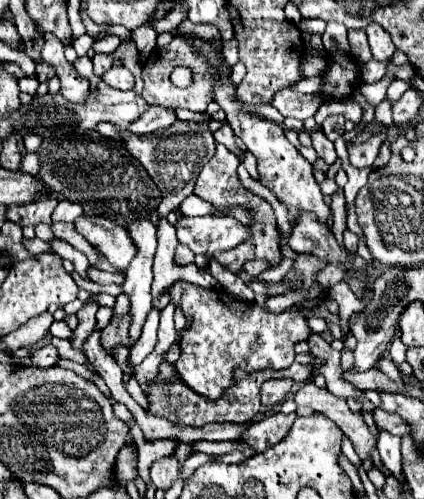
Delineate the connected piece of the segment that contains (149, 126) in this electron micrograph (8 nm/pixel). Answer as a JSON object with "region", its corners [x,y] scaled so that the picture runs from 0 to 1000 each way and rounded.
{"region":[[[363,210],[330,234],[330,242],[316,242],[307,251],[307,263],[321,271],[344,271],[344,267],[368,267],[392,255],[401,255],[415,242],[415,226],[406,218],[387,218],[377,210]]]}

